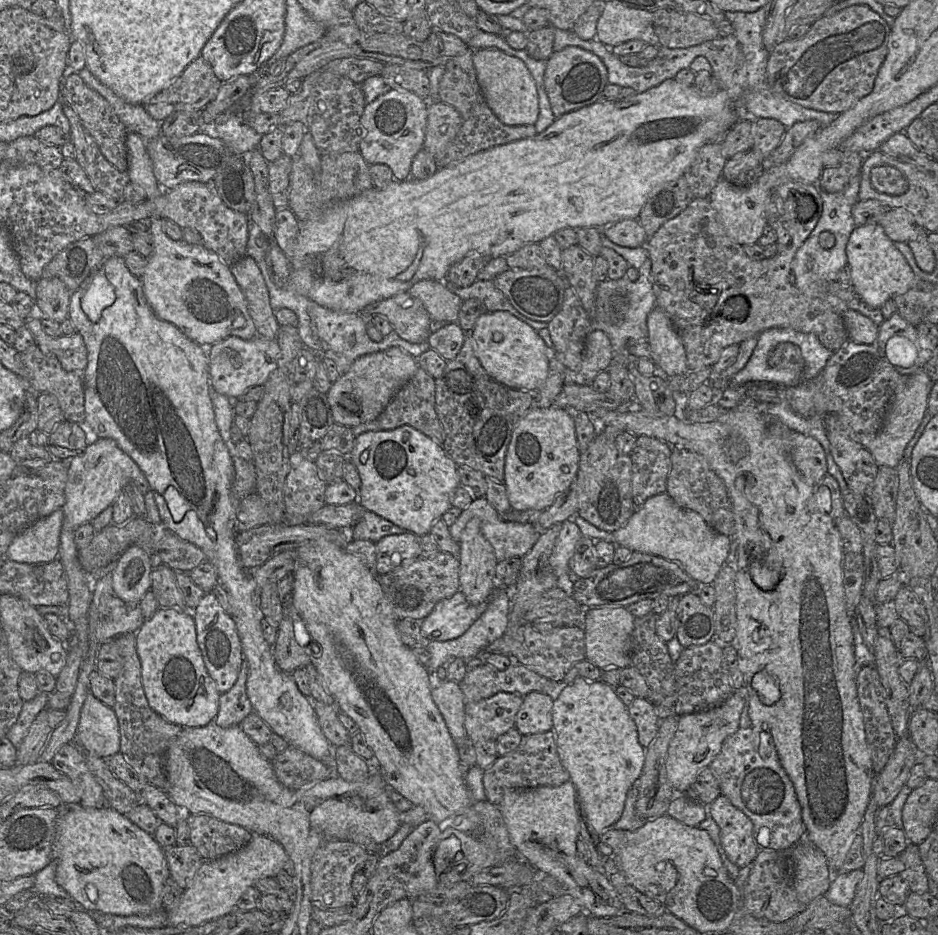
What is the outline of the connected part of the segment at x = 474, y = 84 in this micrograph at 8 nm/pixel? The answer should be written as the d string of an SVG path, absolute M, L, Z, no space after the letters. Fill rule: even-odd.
M468 47L463 55L450 58L445 73L439 84L439 101L454 107L463 119L456 137L434 159L438 168L458 163L470 155L485 151L495 146L504 145L537 135L535 125L508 126L503 124L487 105L479 86L473 64L473 53Z

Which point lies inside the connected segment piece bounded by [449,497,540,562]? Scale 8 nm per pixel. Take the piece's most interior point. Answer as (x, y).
(509, 539)

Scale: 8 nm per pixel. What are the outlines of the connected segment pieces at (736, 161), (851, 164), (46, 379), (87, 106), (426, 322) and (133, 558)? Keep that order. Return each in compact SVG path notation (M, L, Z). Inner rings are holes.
M756 151L739 153L727 160L722 178L740 187L754 183L765 170L765 159Z
M843 151L841 163L836 167L824 168L817 186L829 193L840 192L860 174L865 155L855 151Z
M34 344L21 353L21 361L27 370L28 388L38 393L54 395L66 420L81 424L85 419L84 409L84 381L82 373L65 371L54 354L44 354Z
M67 72L61 83L61 101L68 103L77 113L82 125L98 145L104 157L119 171L128 168L126 136L127 129L113 107L98 92L90 88L75 72Z
M409 292L367 305L360 313L371 322L374 315L386 317L395 332L410 343L428 342L432 320L423 303Z
M132 544L117 558L111 571L114 593L124 602L139 605L151 587L149 554L140 546Z

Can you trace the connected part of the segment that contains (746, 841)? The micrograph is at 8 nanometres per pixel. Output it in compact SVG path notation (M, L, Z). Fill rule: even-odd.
M722 794L707 806L707 812L719 828L720 842L729 861L738 868L752 863L759 849L751 820Z

